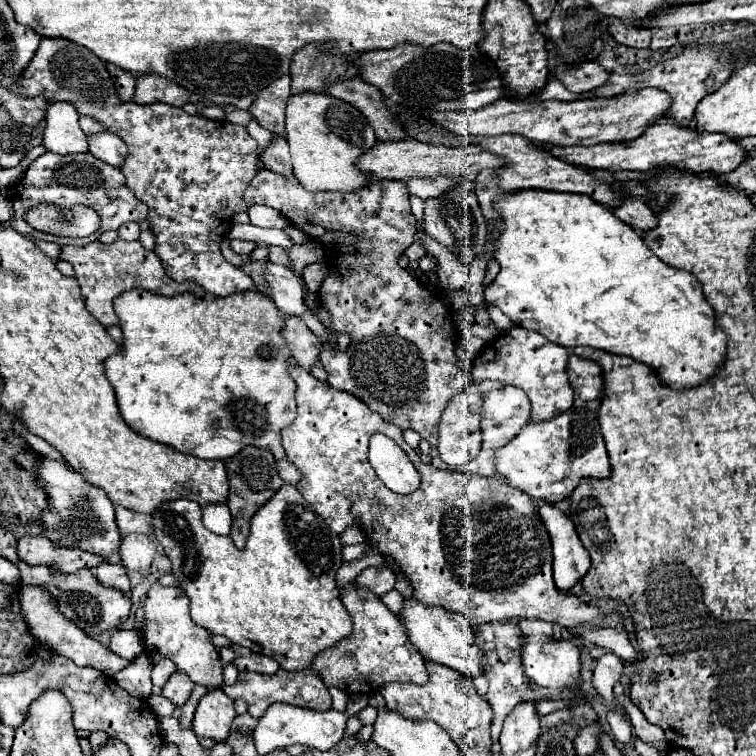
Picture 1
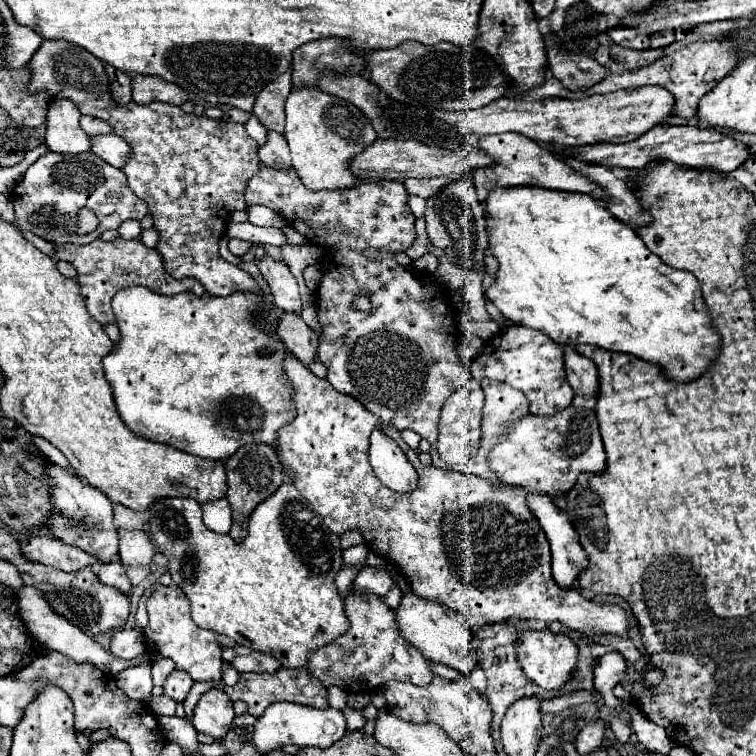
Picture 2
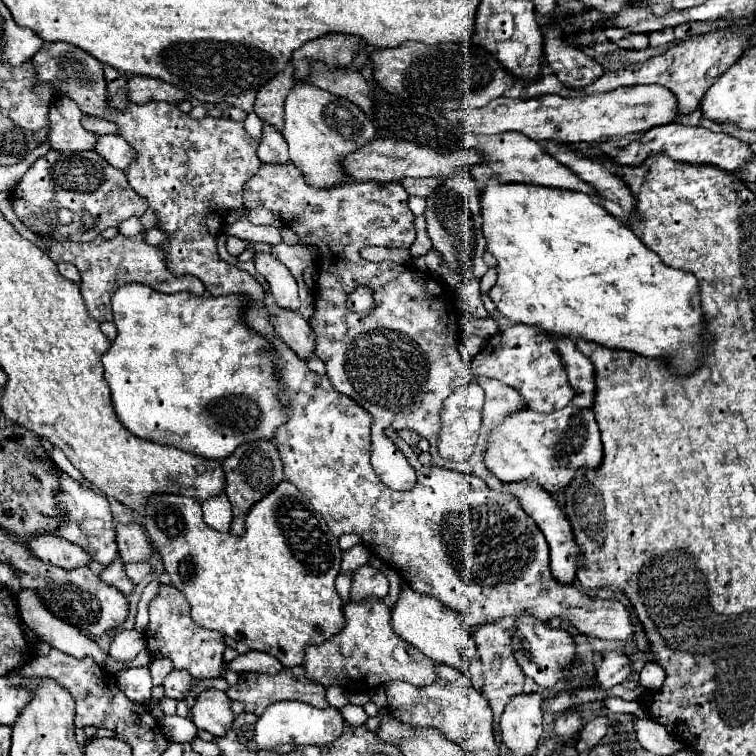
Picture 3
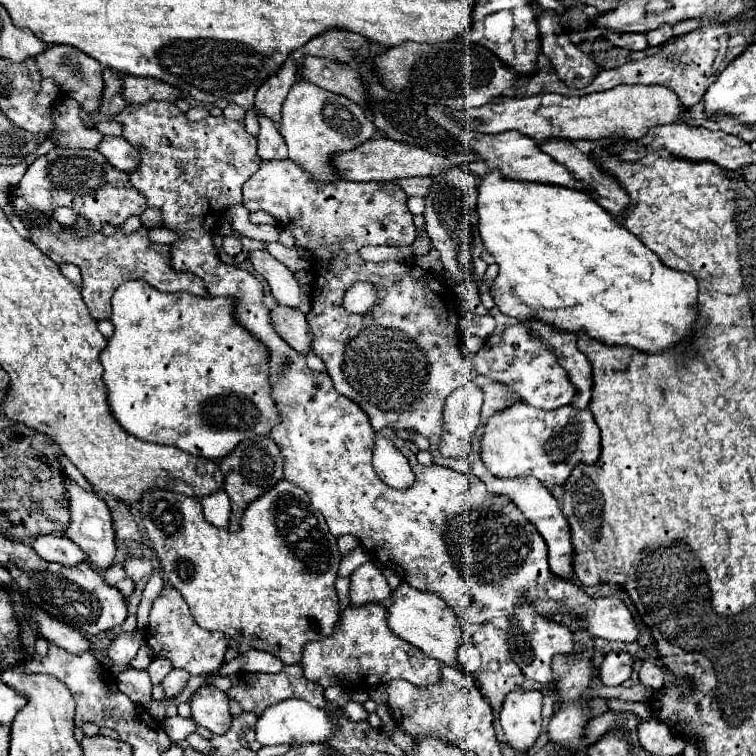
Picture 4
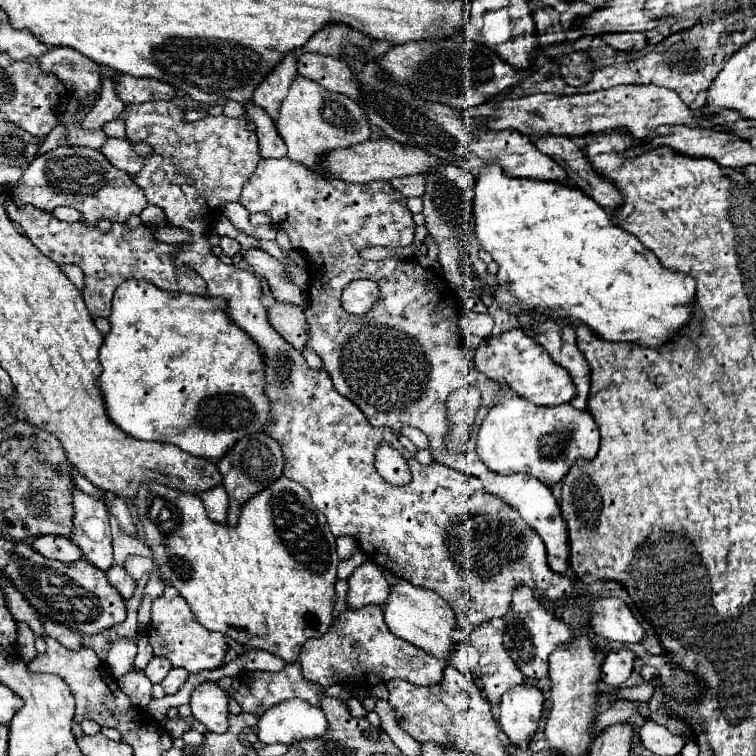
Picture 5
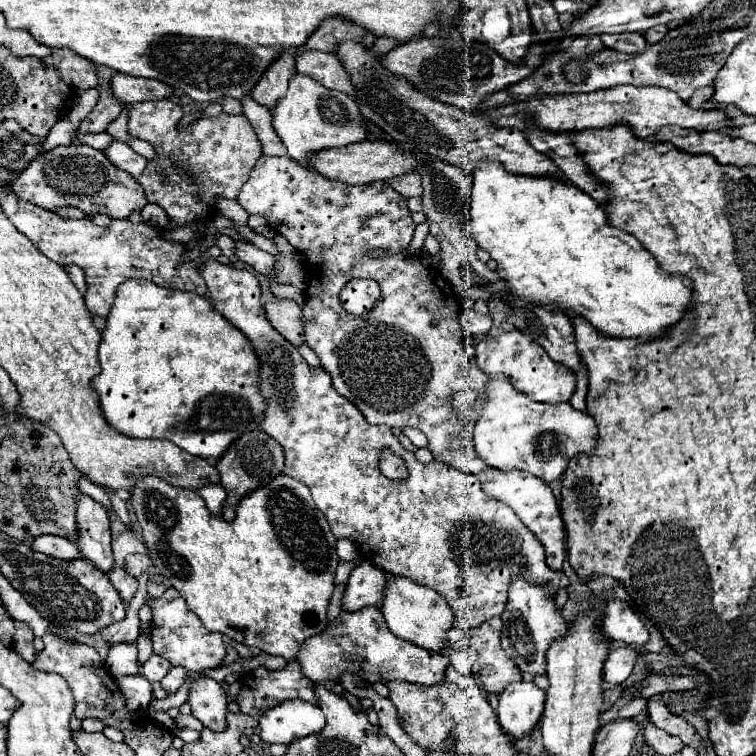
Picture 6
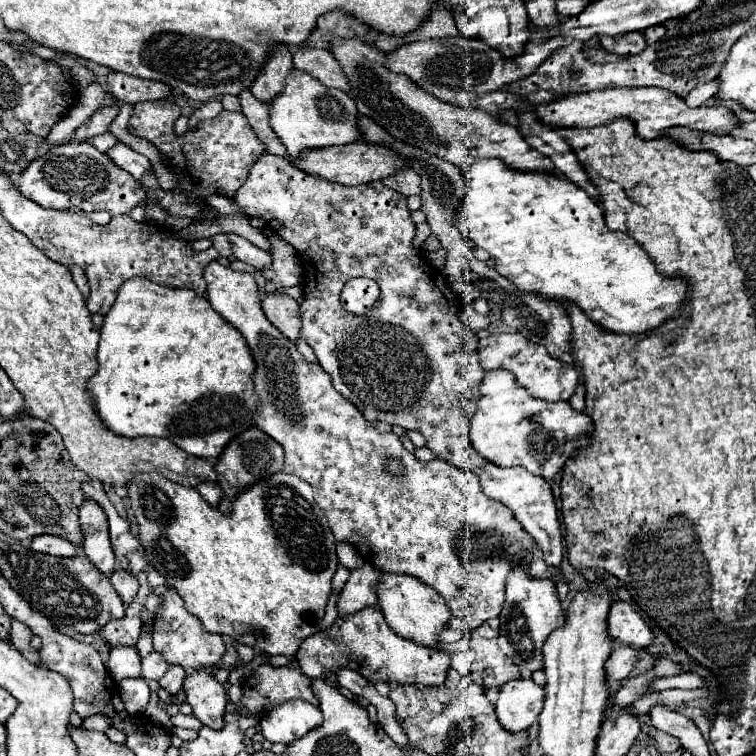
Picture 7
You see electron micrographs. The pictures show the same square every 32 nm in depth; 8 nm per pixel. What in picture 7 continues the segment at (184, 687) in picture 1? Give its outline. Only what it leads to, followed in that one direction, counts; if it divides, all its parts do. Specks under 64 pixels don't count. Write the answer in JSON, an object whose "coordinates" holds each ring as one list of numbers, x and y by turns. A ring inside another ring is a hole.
{"coordinates":[[170,666,168,672,164,674,164,678,160,680,160,686,168,692,168,694,176,694,180,688,182,688,182,682,184,682,184,668,182,666]]}

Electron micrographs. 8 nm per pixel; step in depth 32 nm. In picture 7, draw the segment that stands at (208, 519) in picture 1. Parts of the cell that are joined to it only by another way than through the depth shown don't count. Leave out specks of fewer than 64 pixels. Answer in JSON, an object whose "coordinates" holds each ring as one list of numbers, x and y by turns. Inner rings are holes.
{"coordinates":[[200,484,198,486,198,492,202,494,204,500,208,500,208,504,212,504,214,508,218,508,218,502,222,500,224,492,222,488,218,488,218,484]]}

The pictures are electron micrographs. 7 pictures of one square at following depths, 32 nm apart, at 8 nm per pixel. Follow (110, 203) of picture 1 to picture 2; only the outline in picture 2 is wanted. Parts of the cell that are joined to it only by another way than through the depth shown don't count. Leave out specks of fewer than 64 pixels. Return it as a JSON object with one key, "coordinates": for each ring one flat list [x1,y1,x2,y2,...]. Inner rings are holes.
{"coordinates":[[46,152,40,156,24,174,24,178,16,184,16,194,12,196,14,200,14,212,16,220,14,226,20,232,33,232,40,238,56,243,57,245,70,243,85,245,99,238,104,230,118,228,124,220,142,220,148,214,148,206,144,200,134,196,126,184,126,176,120,168,114,168,106,164,104,160,98,160,92,152,82,152,82,154,54,154],[42,206,52,206,54,214,52,221,56,223,56,229,48,226,34,226,29,221,30,214,38,212],[80,208,90,208,98,218,100,226,90,234,79,236,73,232,76,212],[62,214,69,214,73,221,64,221],[67,222,67,223,66,223]]}

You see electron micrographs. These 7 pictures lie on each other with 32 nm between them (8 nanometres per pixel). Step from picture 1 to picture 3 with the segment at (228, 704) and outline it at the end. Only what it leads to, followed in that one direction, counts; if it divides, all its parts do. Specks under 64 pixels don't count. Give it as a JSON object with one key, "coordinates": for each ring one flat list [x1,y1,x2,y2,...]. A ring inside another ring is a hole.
{"coordinates":[[204,690,196,698,192,708,192,722,198,730,210,732,214,738,224,736,232,726,234,714,230,708,230,698,222,690]]}

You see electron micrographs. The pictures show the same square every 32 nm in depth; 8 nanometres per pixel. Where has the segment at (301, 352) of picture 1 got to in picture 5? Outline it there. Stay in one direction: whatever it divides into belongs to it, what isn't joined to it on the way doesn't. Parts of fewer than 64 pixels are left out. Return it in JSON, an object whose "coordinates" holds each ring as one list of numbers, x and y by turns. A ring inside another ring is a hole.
{"coordinates":[[274,304,268,308,268,318,274,330,296,350,304,350,308,344,308,330,304,312,294,304]]}

